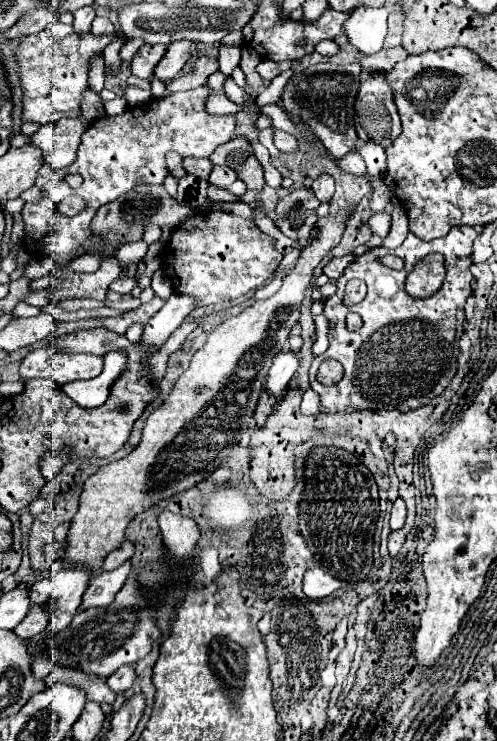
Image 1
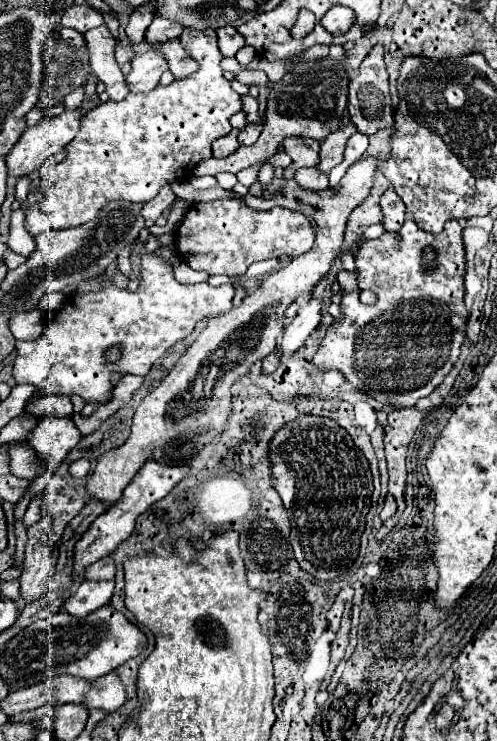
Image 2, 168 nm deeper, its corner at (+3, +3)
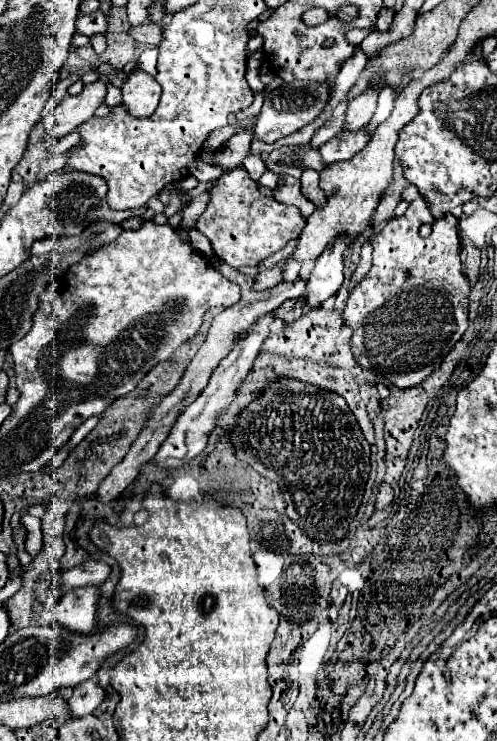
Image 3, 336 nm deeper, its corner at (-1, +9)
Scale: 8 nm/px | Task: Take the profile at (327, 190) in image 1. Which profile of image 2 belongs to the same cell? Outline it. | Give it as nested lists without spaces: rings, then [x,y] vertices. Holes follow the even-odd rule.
[[[350,123],[342,125],[336,133],[328,133],[328,137],[322,141],[322,149],[320,149],[320,163],[318,169],[322,173],[330,173],[332,167],[336,167],[342,161],[342,153],[346,147],[346,141],[352,133],[356,133],[358,129]]]

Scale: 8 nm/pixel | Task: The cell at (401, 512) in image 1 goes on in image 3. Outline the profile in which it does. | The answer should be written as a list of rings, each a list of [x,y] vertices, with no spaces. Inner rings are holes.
[[[382,483],[380,485],[380,491],[376,495],[376,509],[386,509],[392,503],[392,499],[394,499],[392,487],[388,483]]]

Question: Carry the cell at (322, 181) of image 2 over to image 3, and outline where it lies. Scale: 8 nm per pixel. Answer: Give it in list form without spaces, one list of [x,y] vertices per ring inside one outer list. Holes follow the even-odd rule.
[[[362,129],[356,131],[356,135],[340,135],[338,133],[328,143],[324,143],[324,147],[320,147],[324,167],[352,159],[362,147],[366,147],[366,143],[368,143],[368,137]]]

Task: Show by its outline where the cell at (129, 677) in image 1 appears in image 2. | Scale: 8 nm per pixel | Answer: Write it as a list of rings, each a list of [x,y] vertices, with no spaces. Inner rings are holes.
[[[112,671],[96,681],[92,681],[92,689],[88,689],[88,695],[84,695],[84,707],[88,711],[102,709],[102,711],[116,711],[124,703],[124,685],[120,683],[118,675]]]

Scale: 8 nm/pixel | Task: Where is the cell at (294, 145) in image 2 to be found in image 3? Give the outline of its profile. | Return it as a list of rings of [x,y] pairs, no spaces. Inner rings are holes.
[[[340,103],[338,107],[334,107],[332,117],[328,119],[328,123],[324,123],[324,125],[314,133],[314,137],[312,137],[312,141],[310,141],[310,145],[312,145],[314,149],[322,147],[324,143],[328,143],[332,137],[336,137],[336,135],[340,133],[340,127],[342,127],[342,123],[344,123],[344,111],[346,111],[346,107],[348,107],[348,103]]]

